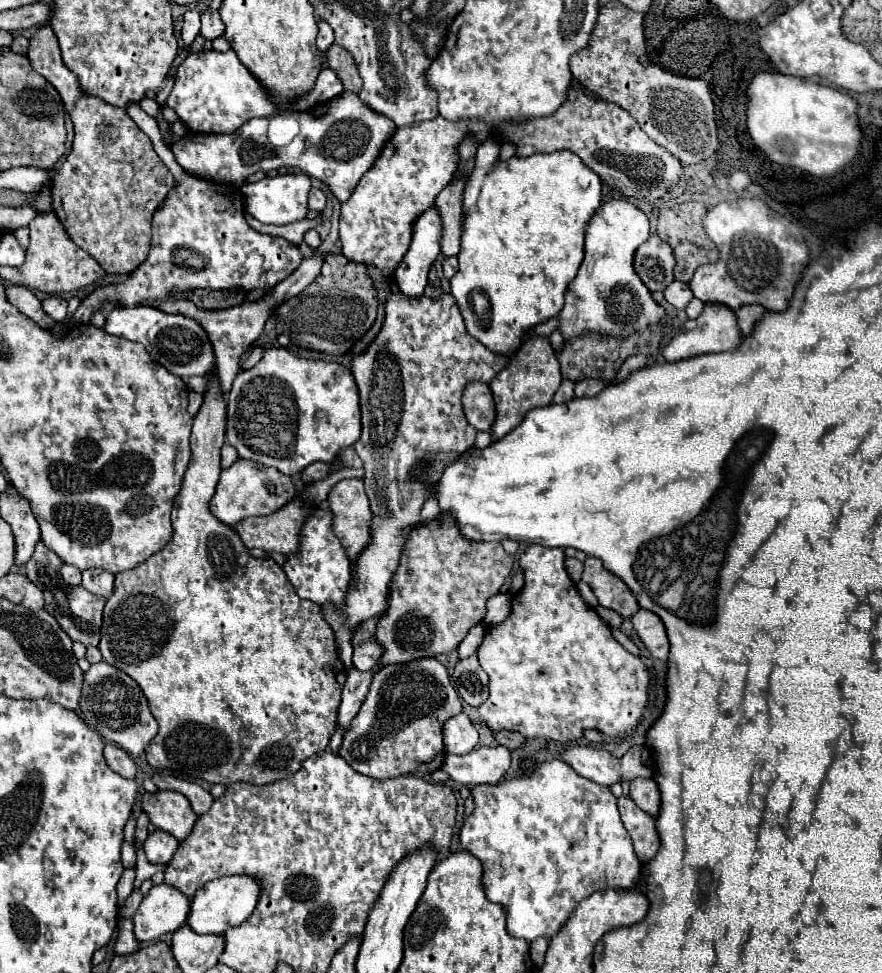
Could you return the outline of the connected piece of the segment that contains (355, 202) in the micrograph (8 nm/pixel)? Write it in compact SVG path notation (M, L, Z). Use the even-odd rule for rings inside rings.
M441 116L409 128L399 128L389 138L373 168L363 174L351 198L341 204L339 238L343 254L349 260L375 266L393 282L395 270L409 248L413 222L435 204L437 194L451 182L457 166L455 148L467 132L481 140L487 138L485 124L477 120L453 124Z

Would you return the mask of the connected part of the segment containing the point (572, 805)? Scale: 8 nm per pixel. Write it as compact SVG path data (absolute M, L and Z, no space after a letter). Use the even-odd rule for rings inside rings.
M549 760L543 762L535 768L535 772L529 778L515 778L515 780L505 780L497 786L489 786L489 784L479 784L475 788L471 788L471 794L475 798L475 810L471 816L465 818L465 824L459 832L459 840L465 846L465 850L469 850L473 856L477 856L483 862L483 886L487 892L487 898L491 902L503 904L505 912L507 912L507 932L515 938L523 938L527 942L533 942L537 938L547 938L551 940L563 926L565 922L571 918L573 910L579 906L581 900L585 900L587 896L591 896L591 892L597 890L629 890L637 884L639 876L641 876L641 862L637 860L637 854L633 850L633 840L627 834L625 826L621 824L619 818L619 810L617 810L617 798L611 794L609 788L595 784L583 776L579 776L567 762L563 760Z

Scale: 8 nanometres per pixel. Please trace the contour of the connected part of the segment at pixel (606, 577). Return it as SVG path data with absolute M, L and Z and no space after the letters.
M591 556L585 560L583 582L591 586L601 606L619 612L623 618L631 618L639 610L639 604L633 592L629 590L629 586L625 586L623 580L619 580L609 570L605 570L599 558Z

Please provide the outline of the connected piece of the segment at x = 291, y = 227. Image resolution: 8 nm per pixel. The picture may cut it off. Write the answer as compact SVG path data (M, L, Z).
M245 213L245 218L247 220L247 223L253 229L264 234L281 236L297 246L302 243L303 236L308 230L316 228L319 224L322 223L321 213L314 219L305 219L301 222L295 222L293 224L288 224L285 226L262 224L248 213Z

